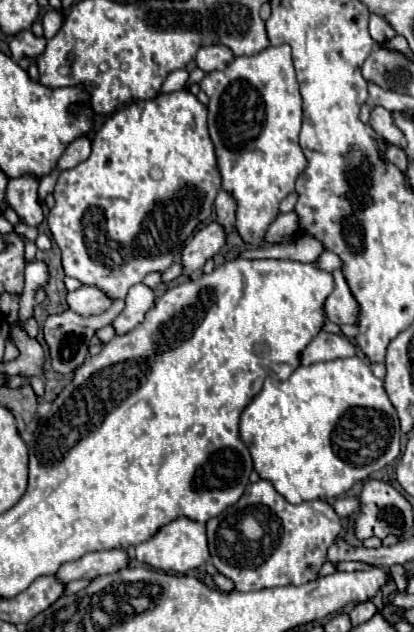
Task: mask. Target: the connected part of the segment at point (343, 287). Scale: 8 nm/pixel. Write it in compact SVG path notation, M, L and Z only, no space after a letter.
M334 270L334 292L324 304L326 318L336 324L356 324L356 318L360 316L360 306L356 298L352 298L350 286L342 274L342 270Z

